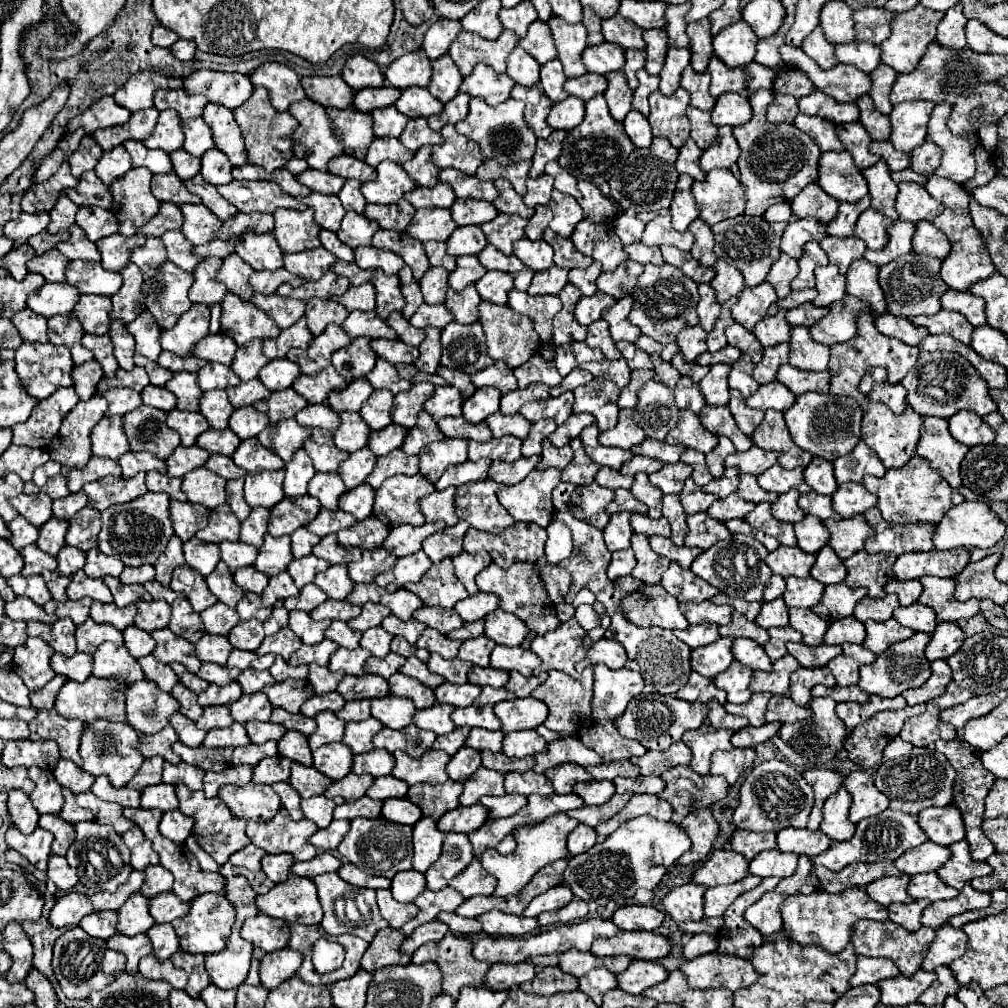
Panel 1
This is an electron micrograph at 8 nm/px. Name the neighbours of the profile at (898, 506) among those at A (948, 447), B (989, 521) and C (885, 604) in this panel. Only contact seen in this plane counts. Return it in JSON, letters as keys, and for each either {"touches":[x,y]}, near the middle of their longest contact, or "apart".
{"A":{"touches":[936,470]},"B":{"touches":[948,510]},"C":"apart"}

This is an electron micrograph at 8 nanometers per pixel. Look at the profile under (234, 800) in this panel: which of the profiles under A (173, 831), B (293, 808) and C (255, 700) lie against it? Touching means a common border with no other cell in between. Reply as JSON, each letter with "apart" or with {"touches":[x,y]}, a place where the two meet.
{"A":"apart","B":{"touches":[277,795]},"C":"apart"}

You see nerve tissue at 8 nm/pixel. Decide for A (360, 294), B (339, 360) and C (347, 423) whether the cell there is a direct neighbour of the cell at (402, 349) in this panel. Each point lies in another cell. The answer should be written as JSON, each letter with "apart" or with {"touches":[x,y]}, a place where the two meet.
{"A":"apart","B":{"touches":[373,349]},"C":"apart"}

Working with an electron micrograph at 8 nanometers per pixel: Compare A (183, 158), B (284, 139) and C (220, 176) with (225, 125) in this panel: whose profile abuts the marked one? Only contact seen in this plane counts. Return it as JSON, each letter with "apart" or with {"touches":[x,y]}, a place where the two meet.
{"A":"apart","B":{"touches":[241,135]},"C":{"touches":[225,155]}}

